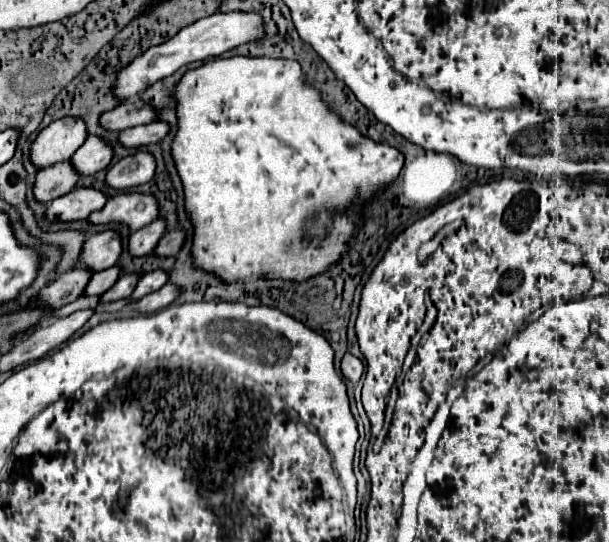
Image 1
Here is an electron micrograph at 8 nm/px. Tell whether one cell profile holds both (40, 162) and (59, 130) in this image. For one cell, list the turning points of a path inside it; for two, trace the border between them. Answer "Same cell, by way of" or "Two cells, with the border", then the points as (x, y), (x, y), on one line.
Same cell, by way of (54, 146)

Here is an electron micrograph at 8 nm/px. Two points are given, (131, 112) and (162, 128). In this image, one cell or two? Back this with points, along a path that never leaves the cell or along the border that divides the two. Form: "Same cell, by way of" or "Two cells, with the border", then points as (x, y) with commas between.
Two cells, with the border (119, 133), (121, 133), (123, 130), (140, 126), (141, 124), (150, 124), (151, 122), (156, 121)

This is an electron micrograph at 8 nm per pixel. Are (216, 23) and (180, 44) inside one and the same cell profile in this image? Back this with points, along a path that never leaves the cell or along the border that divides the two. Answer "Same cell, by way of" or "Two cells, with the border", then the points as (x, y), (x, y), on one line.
Same cell, by way of (200, 38)

